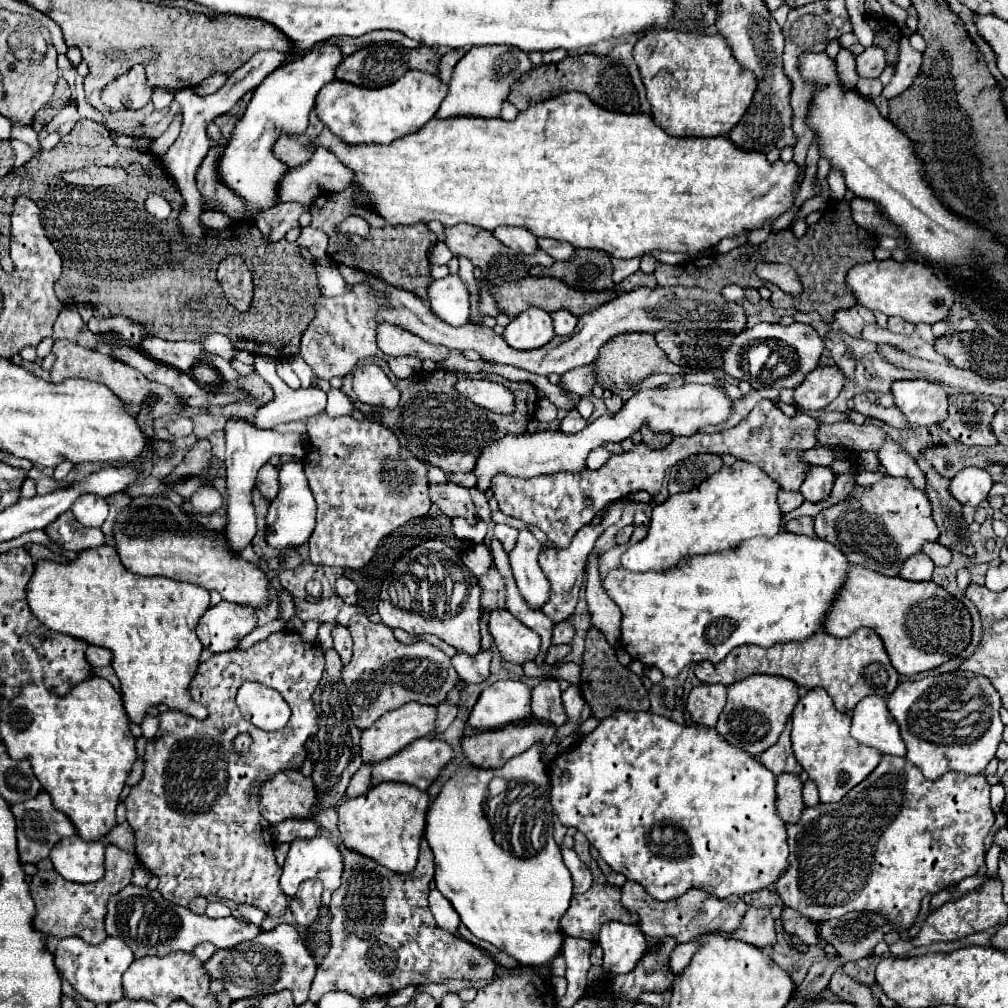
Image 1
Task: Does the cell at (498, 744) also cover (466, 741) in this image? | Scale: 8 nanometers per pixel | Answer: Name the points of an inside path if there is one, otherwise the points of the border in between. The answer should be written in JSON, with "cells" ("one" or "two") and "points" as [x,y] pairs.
{"cells":"one","points":[[482,749]]}

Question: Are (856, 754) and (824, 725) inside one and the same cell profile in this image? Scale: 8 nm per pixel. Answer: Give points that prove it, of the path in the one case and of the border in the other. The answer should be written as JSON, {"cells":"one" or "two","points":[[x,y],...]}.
{"cells":"one","points":[[837,744]]}

